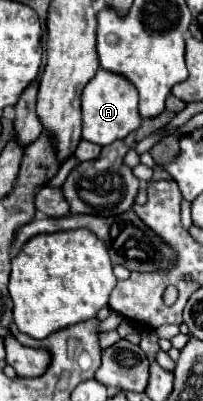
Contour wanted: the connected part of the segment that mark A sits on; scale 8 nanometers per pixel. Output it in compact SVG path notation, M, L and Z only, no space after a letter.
M98 71L94 79L88 81L82 93L82 139L96 145L110 145L116 139L124 139L128 133L136 131L142 123L138 115L138 91L122 79L122 75L110 75L110 71Z

